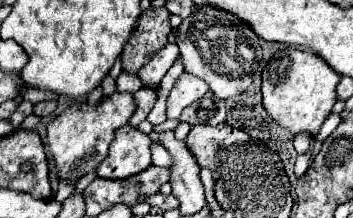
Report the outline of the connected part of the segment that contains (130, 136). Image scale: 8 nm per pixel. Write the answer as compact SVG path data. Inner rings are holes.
M131 124L115 130L107 158L99 164L97 176L101 178L129 178L139 174L151 164L151 138Z

